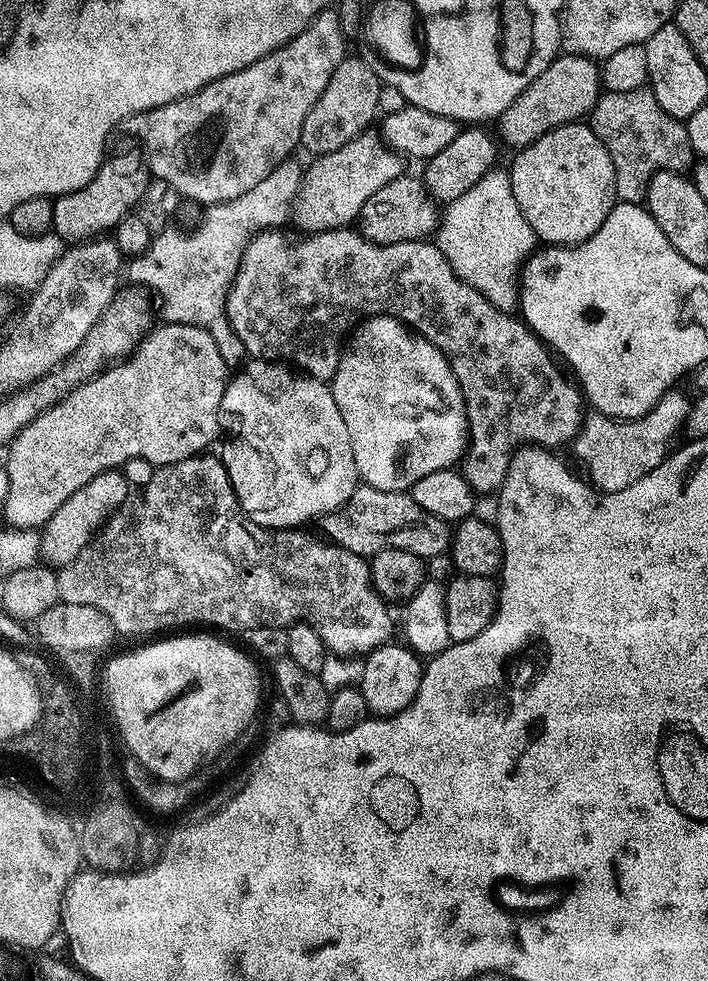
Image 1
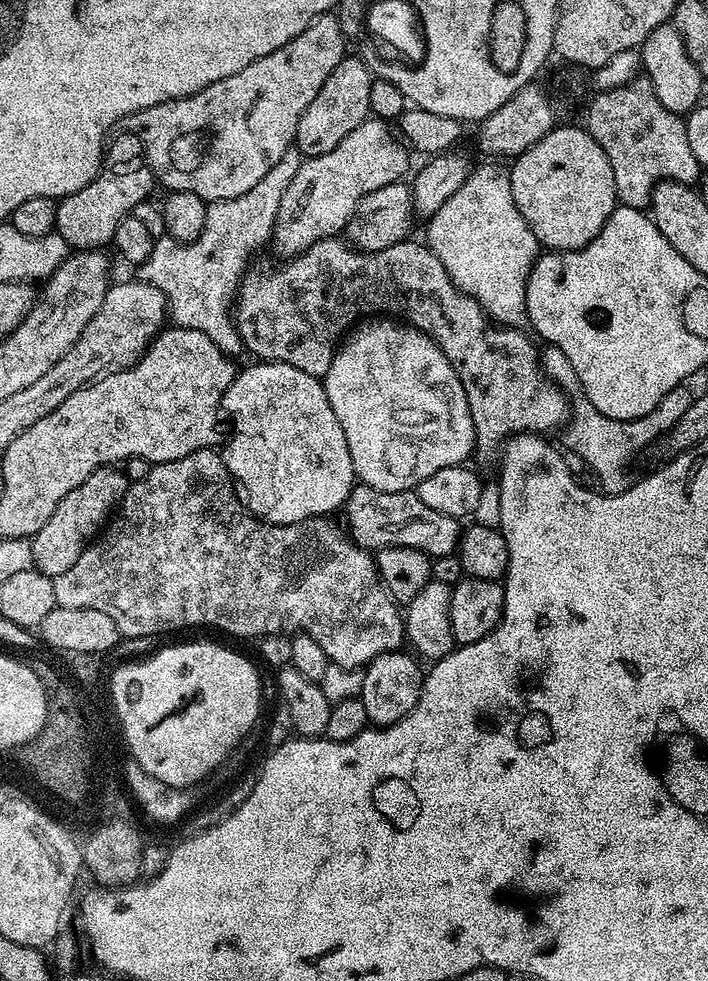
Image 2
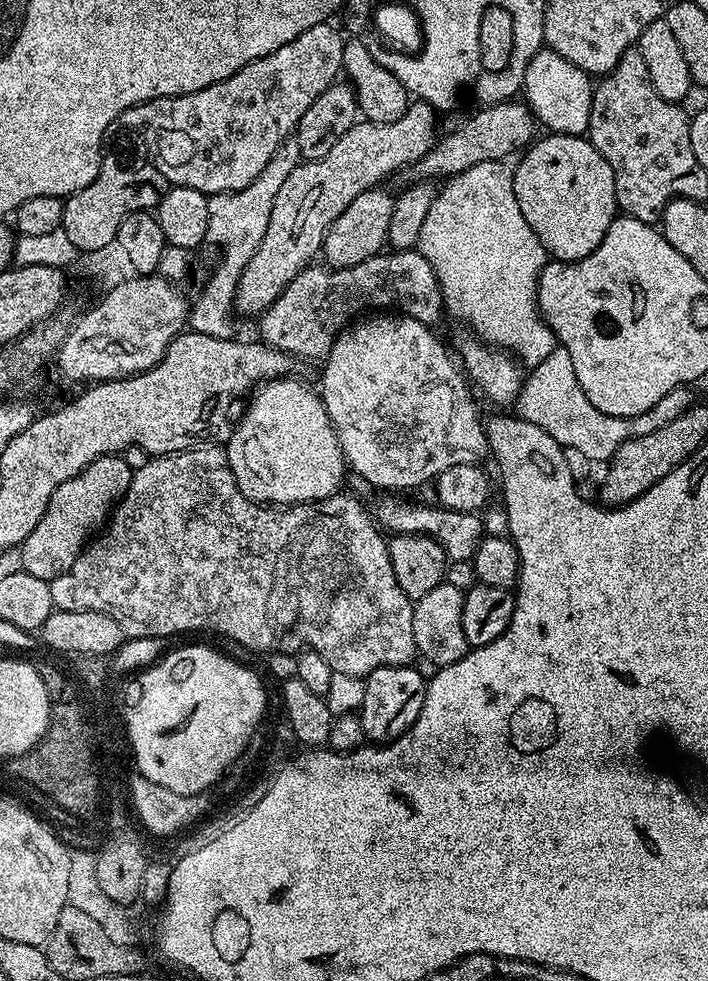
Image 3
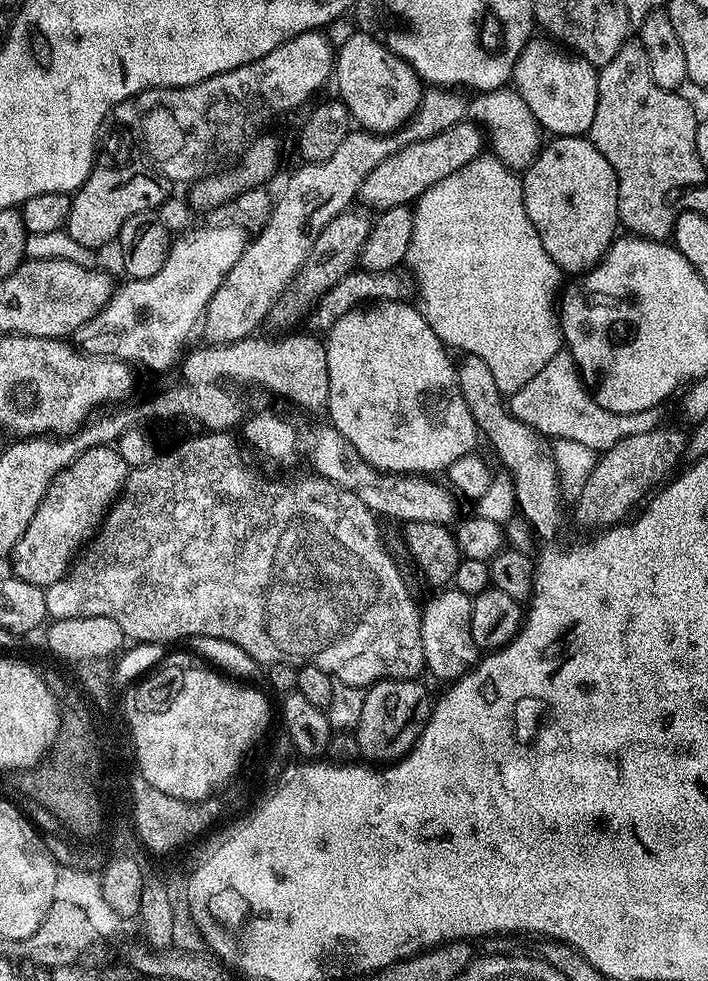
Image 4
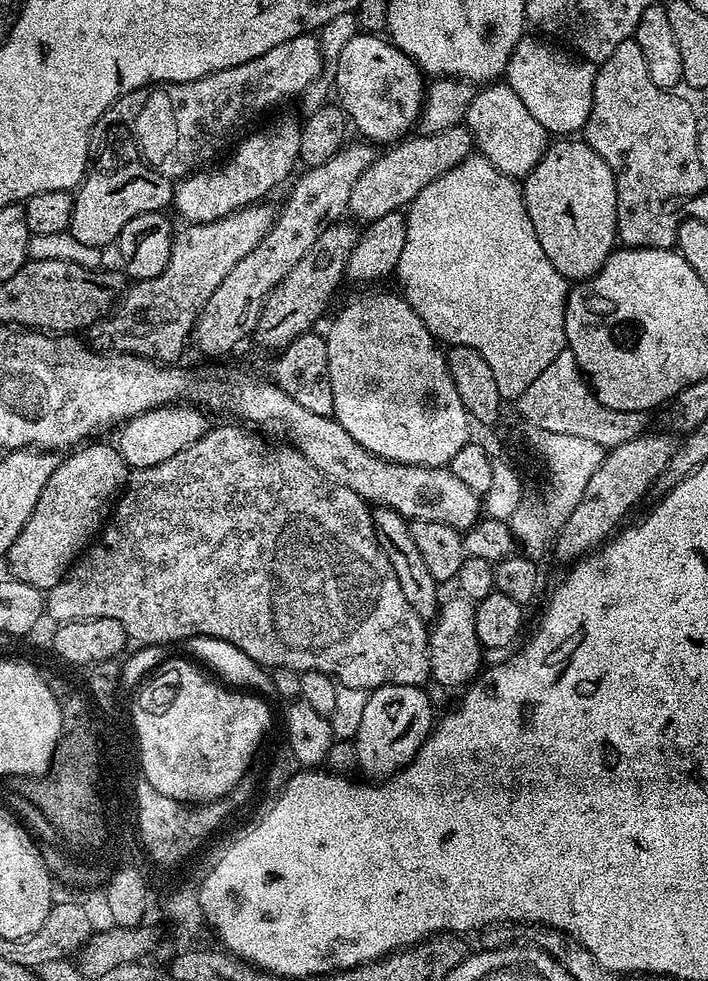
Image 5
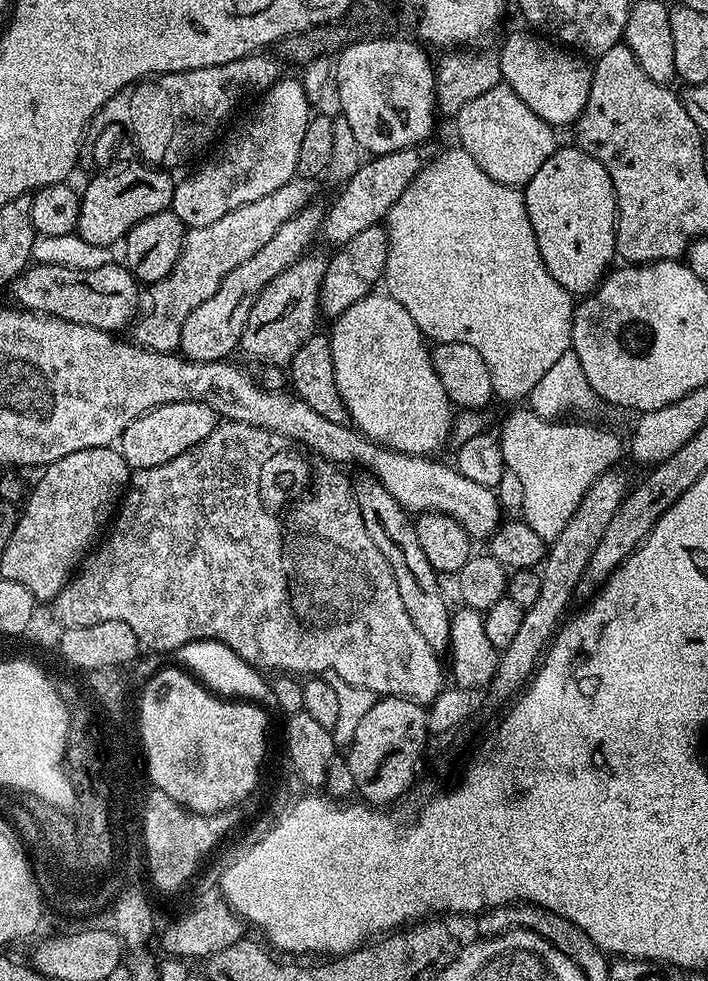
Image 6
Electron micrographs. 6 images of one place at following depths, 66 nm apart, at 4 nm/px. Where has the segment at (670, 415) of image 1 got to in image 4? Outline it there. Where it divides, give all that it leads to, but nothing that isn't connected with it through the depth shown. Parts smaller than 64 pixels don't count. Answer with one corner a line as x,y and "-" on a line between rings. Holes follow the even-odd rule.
566,350
554,354
554,358
550,358
550,362
546,362
546,366
542,366
526,386
522,386
522,390
507,397
506,407
515,420
526,422
526,426
541,436
553,441
570,439
588,446
595,454
622,442
622,438
630,438
630,434
646,434
646,430
654,430
665,423
663,407
618,414
598,406
592,393
584,387
574,358

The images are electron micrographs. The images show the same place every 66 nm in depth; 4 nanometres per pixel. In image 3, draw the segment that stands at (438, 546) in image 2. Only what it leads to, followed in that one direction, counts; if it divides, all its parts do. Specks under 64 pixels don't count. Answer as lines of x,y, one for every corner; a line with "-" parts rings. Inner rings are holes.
380,500
374,508
374,519
385,533
397,536
428,536
442,546
449,561
471,560
486,535
481,517
475,512
459,512
428,504
407,504
404,500

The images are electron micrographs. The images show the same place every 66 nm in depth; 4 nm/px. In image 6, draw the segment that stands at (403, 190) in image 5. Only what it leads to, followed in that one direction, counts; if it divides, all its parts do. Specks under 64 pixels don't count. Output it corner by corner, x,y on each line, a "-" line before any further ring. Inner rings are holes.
419,147
403,148
397,152
391,152
385,156
372,156
365,159
360,169
352,175
349,180
343,181
340,193
332,200
332,205
327,205
324,223
320,226
319,235
325,236
332,243
332,246
345,244
350,238
354,238
354,234
366,230
370,226
380,224
387,217
389,209
392,208
394,202
398,202
398,198
402,194
402,190
406,190
406,186
418,173
422,167
422,159
420,160

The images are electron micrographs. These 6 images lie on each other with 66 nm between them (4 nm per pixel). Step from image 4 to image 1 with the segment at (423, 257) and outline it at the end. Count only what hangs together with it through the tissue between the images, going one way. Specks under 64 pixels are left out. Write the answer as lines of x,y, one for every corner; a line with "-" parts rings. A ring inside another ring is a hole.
500,171
488,172
462,198
447,205
434,240
466,283
503,312
512,312
518,304
518,269
537,251
538,241
530,222
518,210
511,171

